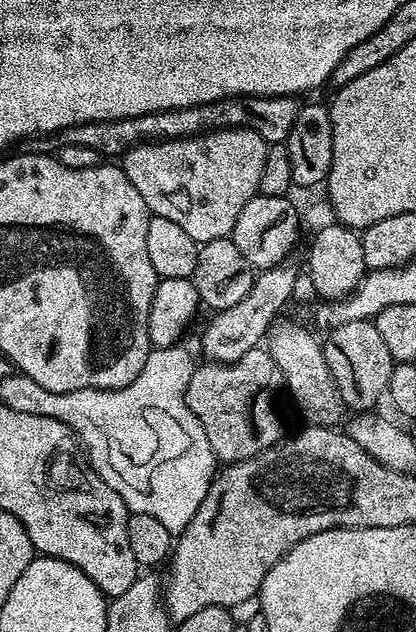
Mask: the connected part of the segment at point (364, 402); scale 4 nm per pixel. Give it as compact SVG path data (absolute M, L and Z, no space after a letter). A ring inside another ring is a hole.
M369 319L339 323L329 328L330 336L322 343L324 361L334 378L338 396L354 413L370 413L375 410L378 398L387 394L386 386L395 366L392 353L384 346L384 340L376 325Z

